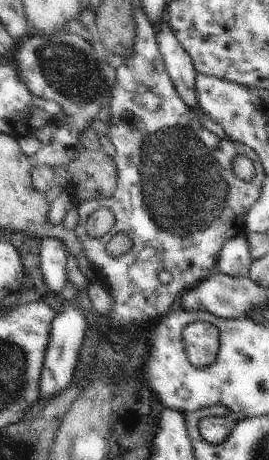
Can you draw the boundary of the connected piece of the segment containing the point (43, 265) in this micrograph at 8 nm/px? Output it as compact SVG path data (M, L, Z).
M45 238L40 245L40 271L44 282L56 295L60 295L61 289L67 279L67 252L66 245L59 238Z

